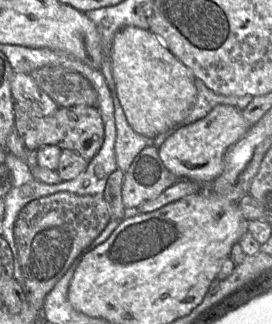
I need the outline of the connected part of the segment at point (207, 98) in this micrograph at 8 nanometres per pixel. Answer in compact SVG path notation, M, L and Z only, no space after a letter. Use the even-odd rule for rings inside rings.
M195 79L197 96L195 103L181 125L187 125L205 117L217 105L230 105L243 110L252 100L251 95L227 96L208 88L200 79Z

